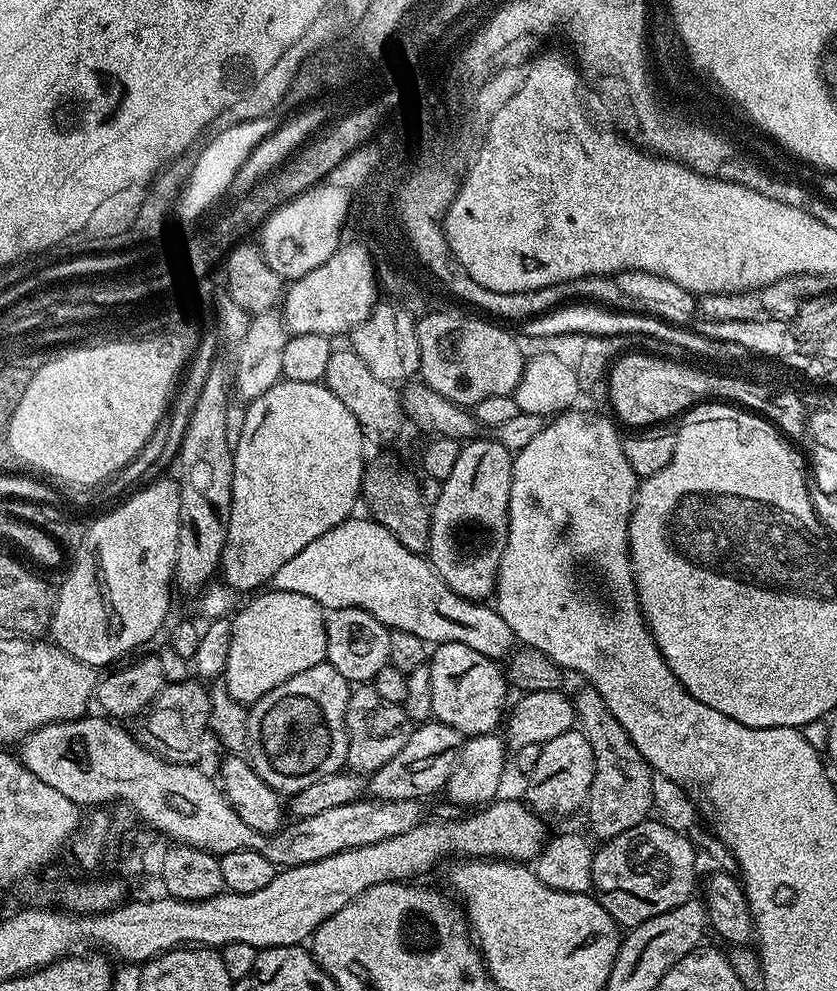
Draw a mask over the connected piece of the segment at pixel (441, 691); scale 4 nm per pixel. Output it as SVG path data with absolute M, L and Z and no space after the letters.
M458 642L437 644L431 649L427 661L430 670L430 694L434 698L432 714L446 726L454 726L461 736L484 736L496 732L501 727L506 712L504 699L510 693L505 673L497 661L470 650Z

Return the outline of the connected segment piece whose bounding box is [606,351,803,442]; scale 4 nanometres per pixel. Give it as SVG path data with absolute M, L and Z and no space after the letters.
M632 352L621 355L611 365L606 376L608 396L612 399L612 408L616 411L615 419L621 425L629 424L632 430L644 430L649 426L660 426L671 416L679 417L681 414L693 409L697 404L712 402L717 399L716 392L724 394L723 399L728 402L741 404L741 408L755 412L768 420L789 441L797 442L802 438L802 413L790 396L772 396L771 392L764 392L763 388L752 388L744 384L735 386L720 380L713 380L711 376L704 376L699 372L692 372L684 368L676 368L670 359L660 356L647 356L644 352Z

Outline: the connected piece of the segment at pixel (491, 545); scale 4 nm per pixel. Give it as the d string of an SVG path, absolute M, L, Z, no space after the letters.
M473 438L463 445L458 454L458 462L450 478L443 480L442 494L438 502L431 505L430 542L426 559L437 574L458 594L467 600L484 602L496 591L496 575L502 554L506 550L508 537L508 503L512 485L513 453L508 451L496 439L480 440Z

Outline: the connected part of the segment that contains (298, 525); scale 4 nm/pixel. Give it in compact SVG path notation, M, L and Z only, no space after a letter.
M281 379L243 409L244 421L238 446L233 451L233 502L229 511L228 537L219 571L223 583L237 593L255 593L278 574L285 562L314 538L349 519L361 499L364 482L366 437L358 418L342 406L323 383Z

